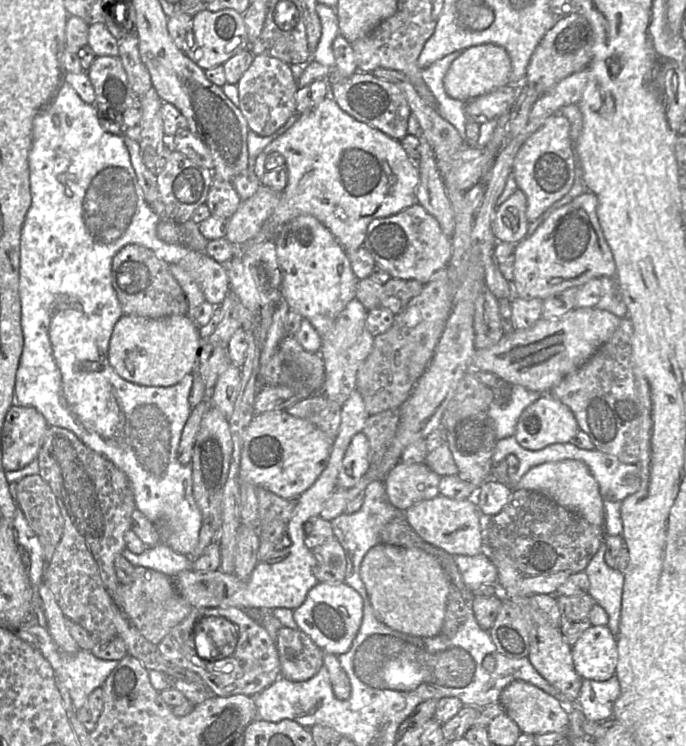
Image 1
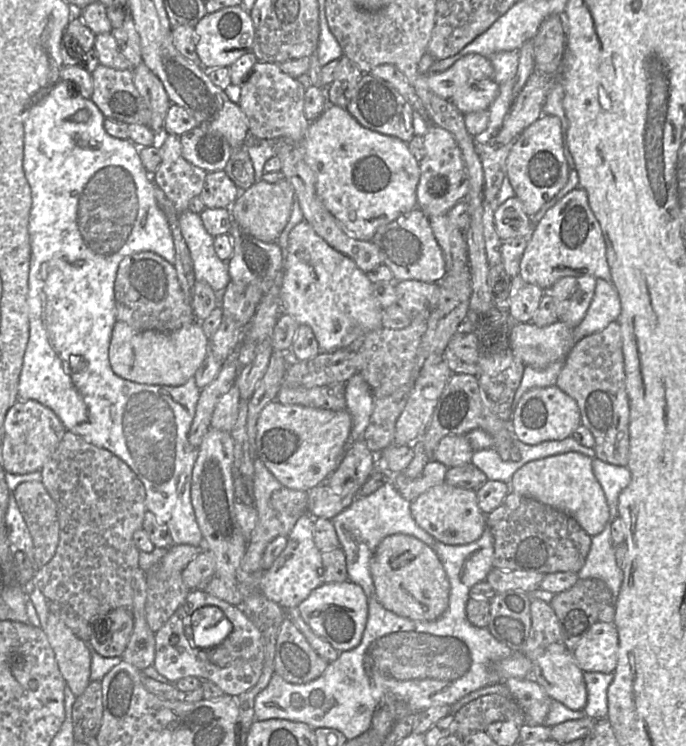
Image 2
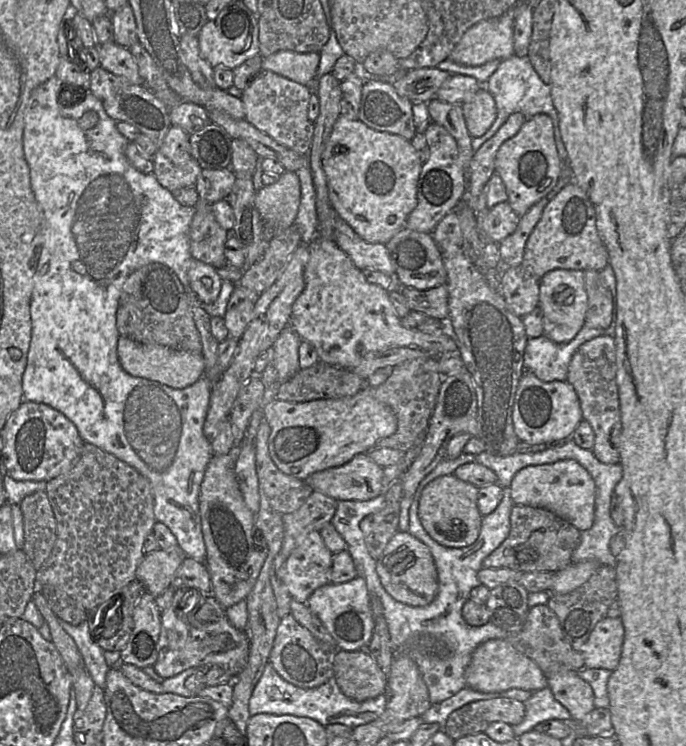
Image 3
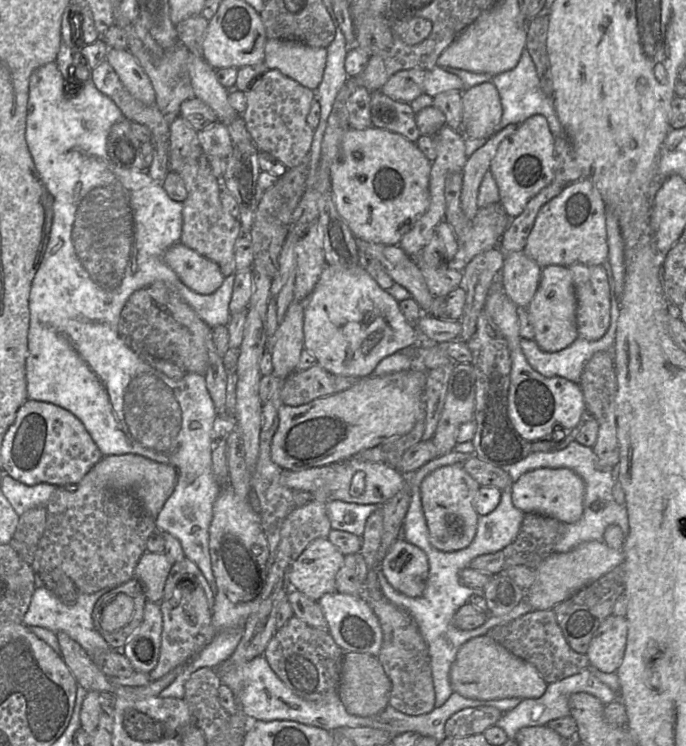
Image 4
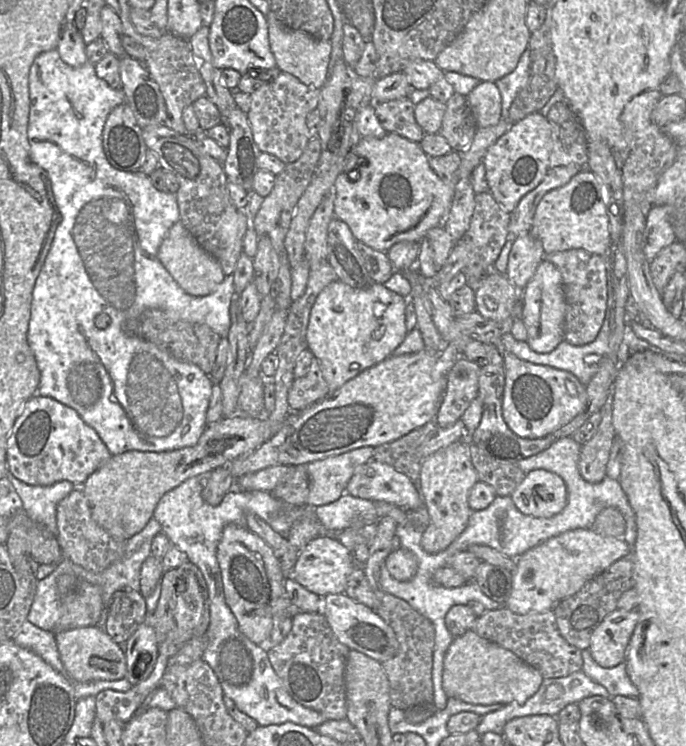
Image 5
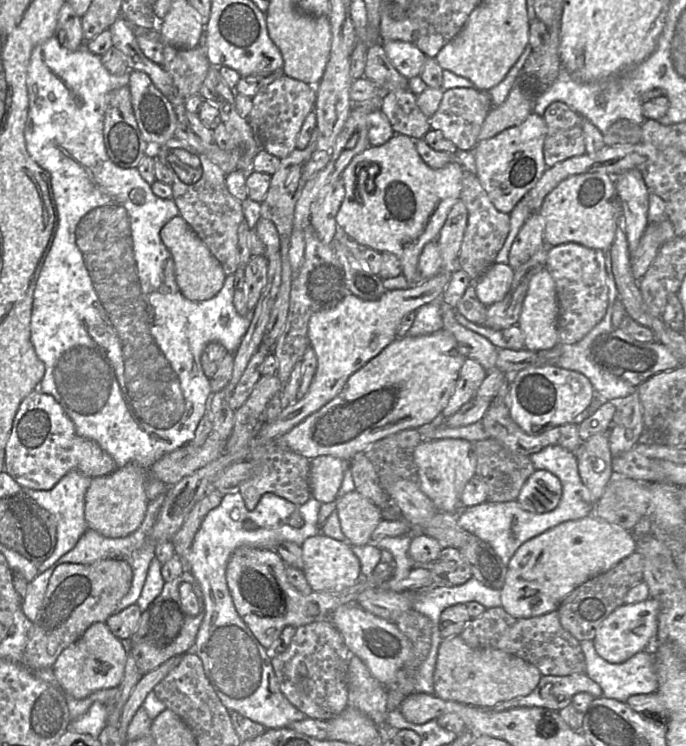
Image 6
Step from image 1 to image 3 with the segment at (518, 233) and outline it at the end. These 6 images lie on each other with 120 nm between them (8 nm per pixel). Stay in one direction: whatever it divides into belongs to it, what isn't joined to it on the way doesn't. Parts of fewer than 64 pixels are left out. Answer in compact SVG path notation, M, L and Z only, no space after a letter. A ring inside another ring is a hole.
M507 201L498 203L482 216L483 233L489 240L499 244L516 230L519 220L520 216Z

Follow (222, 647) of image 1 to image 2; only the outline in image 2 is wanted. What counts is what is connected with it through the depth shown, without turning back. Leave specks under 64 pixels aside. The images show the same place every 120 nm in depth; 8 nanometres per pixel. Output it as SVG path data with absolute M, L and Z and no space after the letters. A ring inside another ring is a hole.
M203 606L192 614L192 644L197 648L208 649L219 645L231 630L231 622L216 606Z

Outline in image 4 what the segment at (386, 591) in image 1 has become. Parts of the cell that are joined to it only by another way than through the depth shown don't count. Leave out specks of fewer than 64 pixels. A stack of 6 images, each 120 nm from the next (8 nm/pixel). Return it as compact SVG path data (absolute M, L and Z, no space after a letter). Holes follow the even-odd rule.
M396 539L379 568L389 584L408 597L420 597L427 585L429 562L426 553L405 539Z

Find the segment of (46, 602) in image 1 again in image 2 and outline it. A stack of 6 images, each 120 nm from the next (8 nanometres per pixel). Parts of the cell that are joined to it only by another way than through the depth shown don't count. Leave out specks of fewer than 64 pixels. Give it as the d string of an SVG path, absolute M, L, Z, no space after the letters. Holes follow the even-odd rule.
M53 612L48 614L44 632L66 685L76 697L80 696L90 683L89 645L79 639Z

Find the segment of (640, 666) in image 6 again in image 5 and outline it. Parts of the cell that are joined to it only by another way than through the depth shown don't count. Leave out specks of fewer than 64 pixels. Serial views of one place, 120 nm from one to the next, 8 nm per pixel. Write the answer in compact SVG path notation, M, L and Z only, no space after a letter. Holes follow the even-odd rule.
M589 649L581 650L582 671L593 681L606 688L611 697L625 696L638 698L639 691L630 680L625 661L612 668L599 666L592 658Z

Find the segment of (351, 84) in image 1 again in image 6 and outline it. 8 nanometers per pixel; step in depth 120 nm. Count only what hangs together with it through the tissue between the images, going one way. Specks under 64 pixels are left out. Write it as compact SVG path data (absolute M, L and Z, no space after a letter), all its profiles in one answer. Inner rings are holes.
M408 89L384 91L380 111L388 118L395 134L413 140L423 139L431 129L427 118L417 105L417 96Z

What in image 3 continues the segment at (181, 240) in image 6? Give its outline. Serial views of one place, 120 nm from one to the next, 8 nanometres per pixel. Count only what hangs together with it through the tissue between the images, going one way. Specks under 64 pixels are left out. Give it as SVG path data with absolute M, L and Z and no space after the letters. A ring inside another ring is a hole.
M191 258L187 276L191 290L202 303L210 304L217 299L222 279L215 267Z

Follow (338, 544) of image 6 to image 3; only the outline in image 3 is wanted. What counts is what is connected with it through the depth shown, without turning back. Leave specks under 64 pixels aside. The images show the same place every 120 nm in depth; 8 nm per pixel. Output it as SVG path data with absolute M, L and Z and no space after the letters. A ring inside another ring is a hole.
M319 531L310 532L298 544L279 569L279 578L286 586L292 599L306 603L318 588L331 583L333 553L326 547Z

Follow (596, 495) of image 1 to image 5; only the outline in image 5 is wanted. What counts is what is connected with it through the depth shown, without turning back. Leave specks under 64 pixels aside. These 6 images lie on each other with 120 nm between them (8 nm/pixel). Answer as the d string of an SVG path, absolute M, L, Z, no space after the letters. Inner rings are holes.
M536 469L525 475L510 497L523 514L549 518L564 509L567 503L567 490L559 475L544 469Z

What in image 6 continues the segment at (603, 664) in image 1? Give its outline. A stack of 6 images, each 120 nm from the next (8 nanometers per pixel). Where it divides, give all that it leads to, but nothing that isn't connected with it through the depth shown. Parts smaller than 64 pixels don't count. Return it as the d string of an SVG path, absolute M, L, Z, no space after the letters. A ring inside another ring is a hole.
M648 598L643 602L616 608L598 627L593 644L598 655L609 663L623 663L633 655L654 645L658 629L659 602Z

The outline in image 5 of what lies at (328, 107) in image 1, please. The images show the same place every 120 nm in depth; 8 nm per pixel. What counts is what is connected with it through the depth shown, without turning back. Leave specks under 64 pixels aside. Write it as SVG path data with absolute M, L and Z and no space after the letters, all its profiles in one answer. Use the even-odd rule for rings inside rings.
M386 133L380 138L361 137L335 180L332 191L334 217L349 227L356 241L380 252L386 253L399 242L420 242L429 230L442 226L455 190L455 185L449 185L437 176L428 158L418 143L396 133Z

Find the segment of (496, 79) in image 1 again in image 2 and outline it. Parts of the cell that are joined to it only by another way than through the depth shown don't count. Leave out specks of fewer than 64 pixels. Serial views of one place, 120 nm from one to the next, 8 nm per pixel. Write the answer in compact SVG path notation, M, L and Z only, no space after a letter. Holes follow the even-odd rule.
M467 54L447 70L436 74L425 74L430 90L437 96L450 100L460 88L473 82L492 79L494 68L489 58L480 54Z

